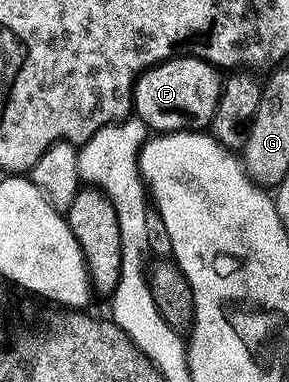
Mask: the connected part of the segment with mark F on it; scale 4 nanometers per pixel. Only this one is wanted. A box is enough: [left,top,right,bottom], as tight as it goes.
[133,55,224,133]

